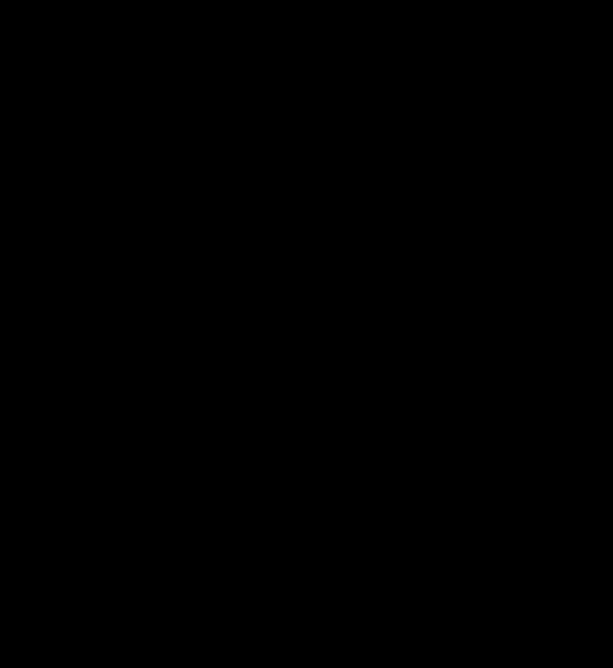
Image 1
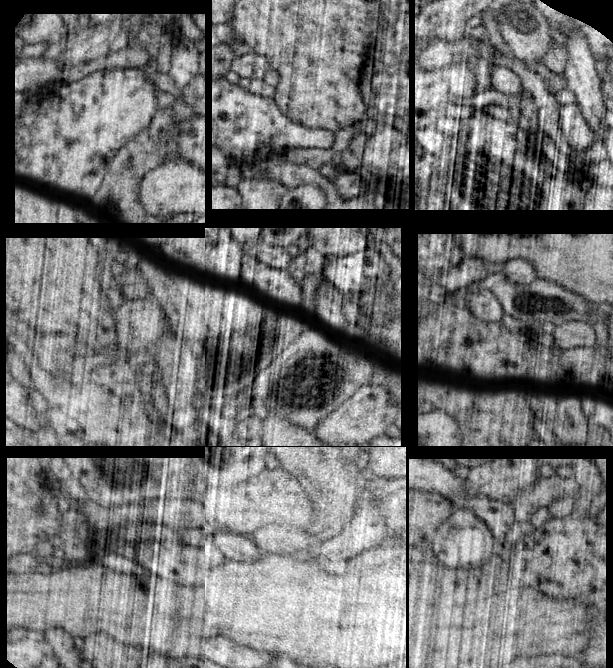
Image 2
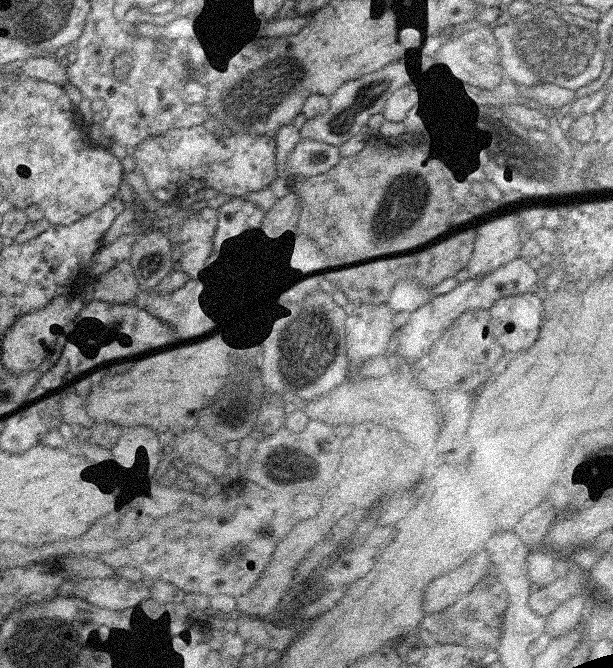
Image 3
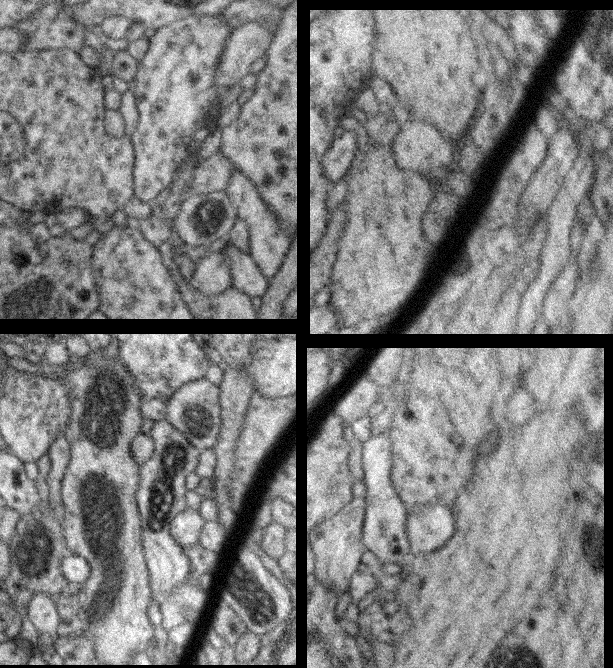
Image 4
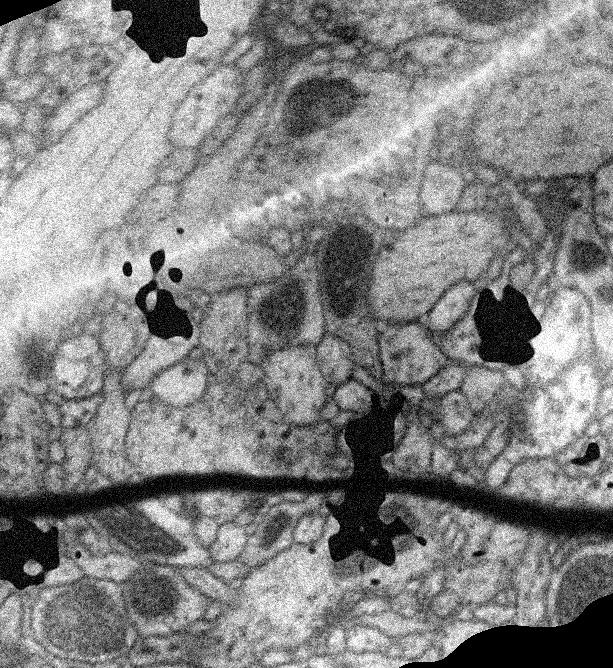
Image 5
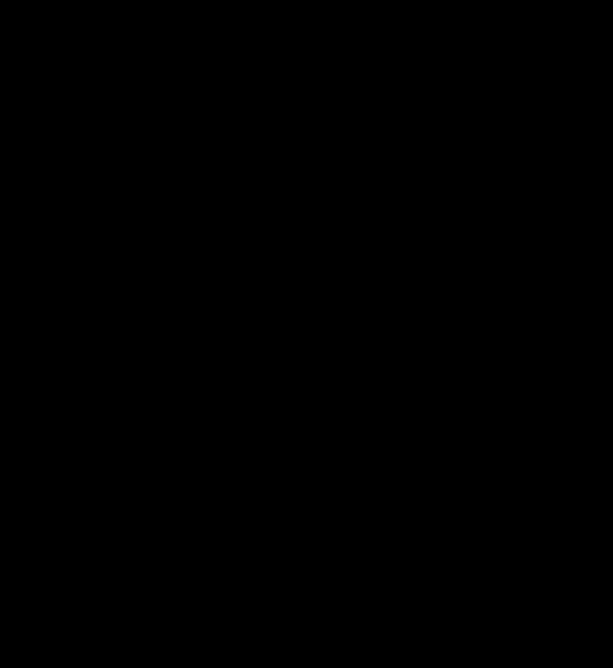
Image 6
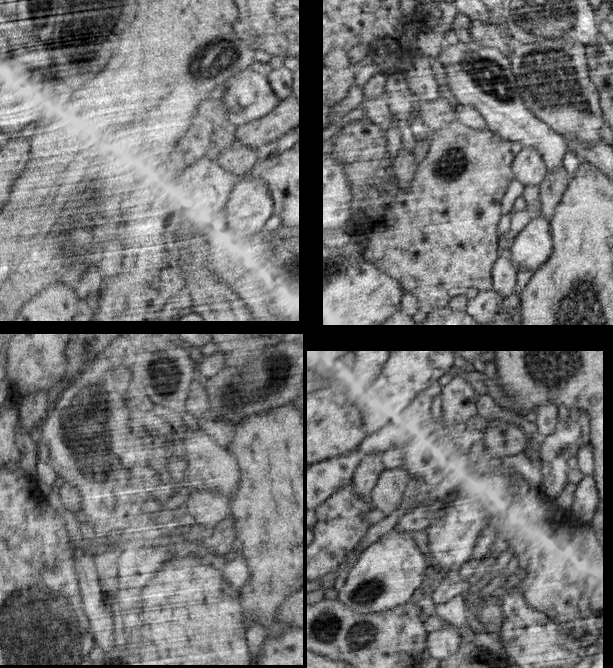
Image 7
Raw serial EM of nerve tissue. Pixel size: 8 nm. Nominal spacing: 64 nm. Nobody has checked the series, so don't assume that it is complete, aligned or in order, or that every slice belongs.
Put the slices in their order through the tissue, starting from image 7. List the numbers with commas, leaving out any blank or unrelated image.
7, 5, 2, 3, 4

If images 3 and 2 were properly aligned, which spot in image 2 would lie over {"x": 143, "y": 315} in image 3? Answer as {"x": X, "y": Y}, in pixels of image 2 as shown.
{"x": 236, "y": 257}

